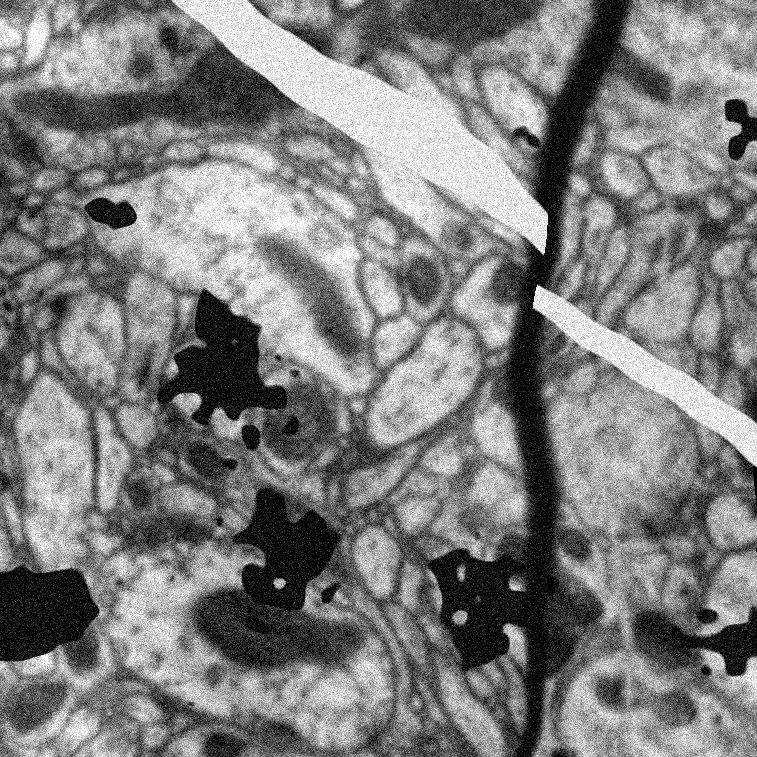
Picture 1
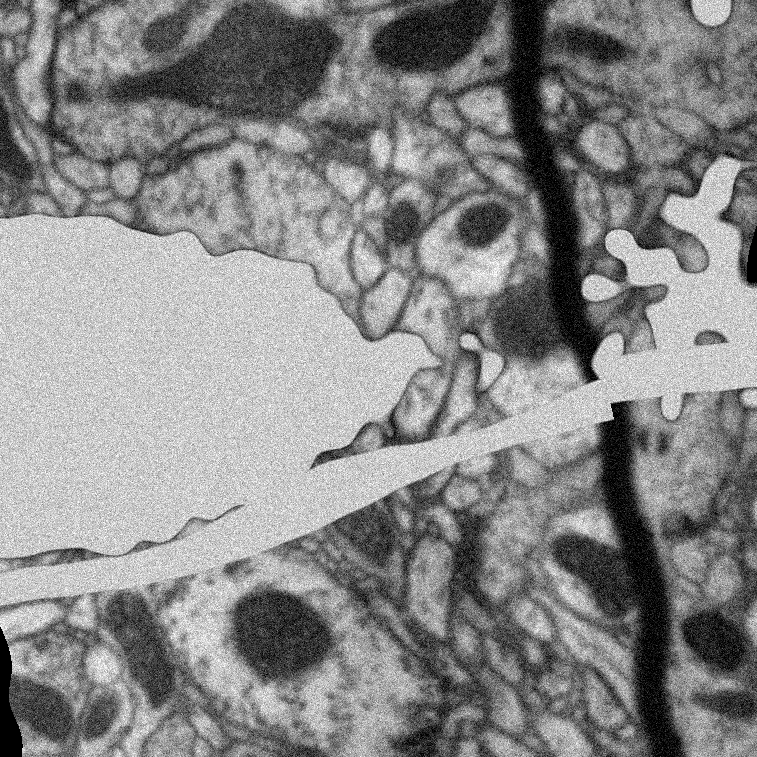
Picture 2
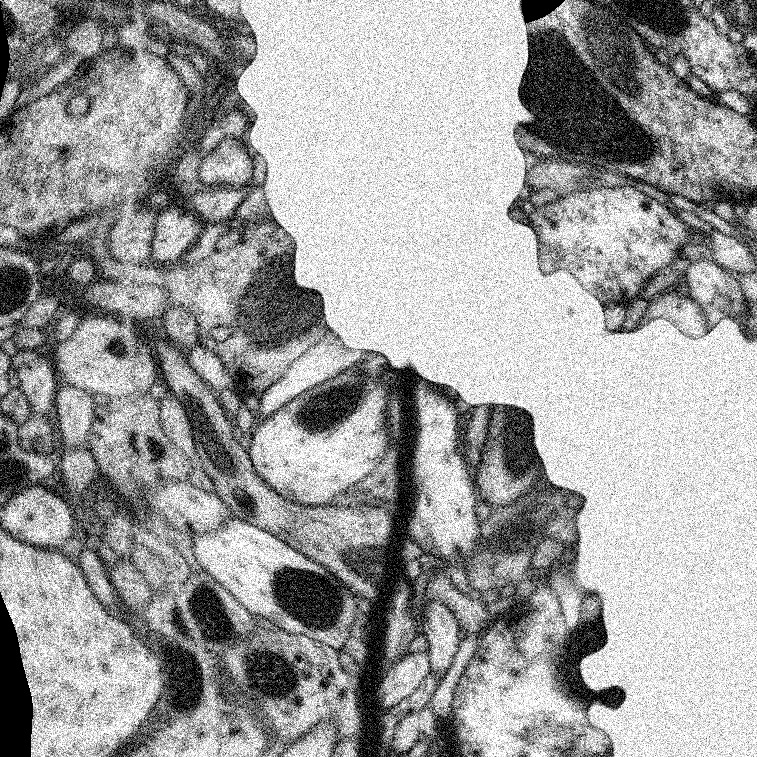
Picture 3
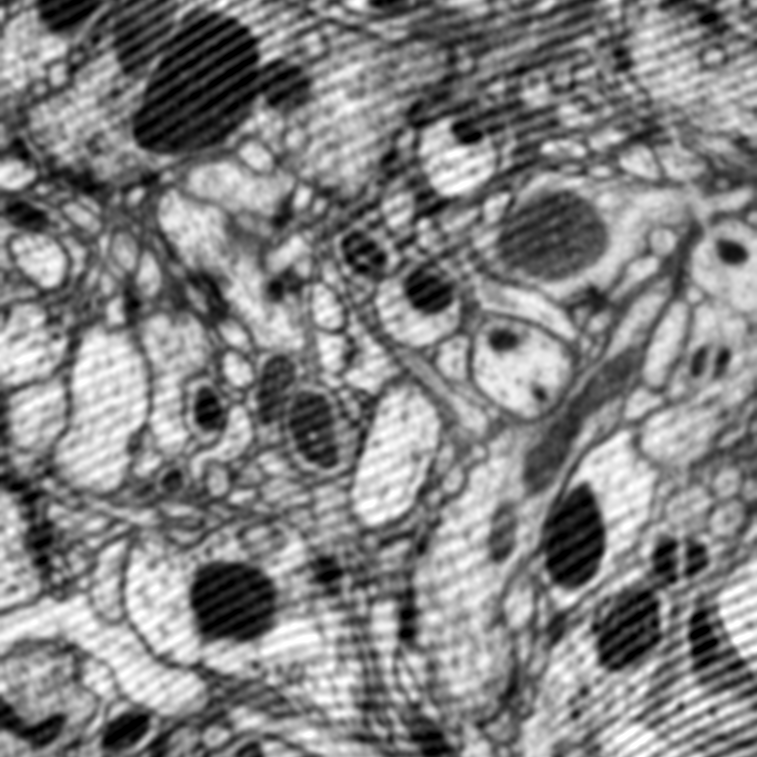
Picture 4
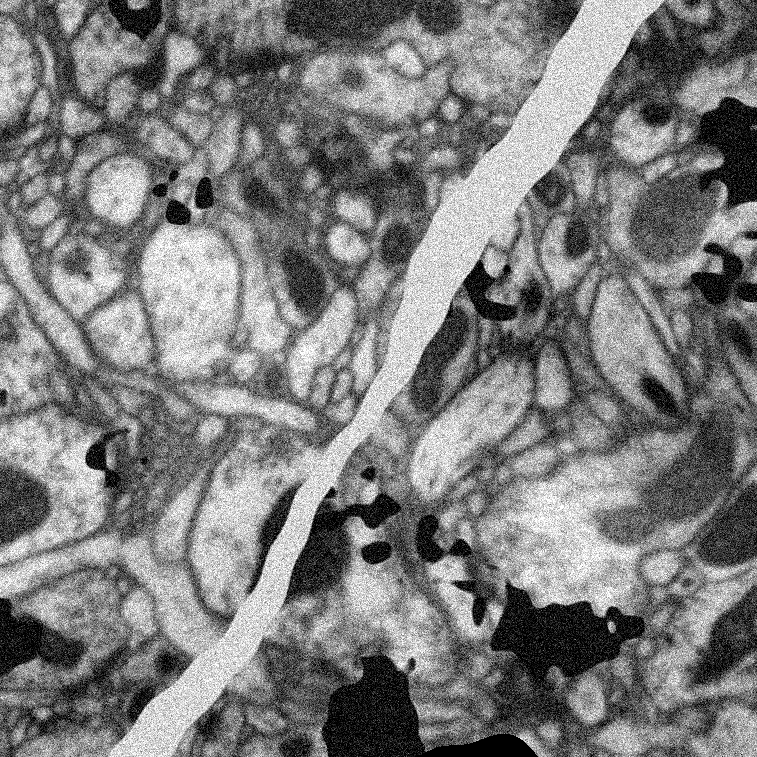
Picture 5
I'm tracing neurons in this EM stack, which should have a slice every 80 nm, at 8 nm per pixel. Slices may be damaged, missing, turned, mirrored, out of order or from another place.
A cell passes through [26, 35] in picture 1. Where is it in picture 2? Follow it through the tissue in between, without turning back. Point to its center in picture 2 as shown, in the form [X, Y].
[31, 75]

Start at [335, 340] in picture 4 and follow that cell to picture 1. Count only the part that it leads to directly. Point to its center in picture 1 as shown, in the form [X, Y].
[395, 337]

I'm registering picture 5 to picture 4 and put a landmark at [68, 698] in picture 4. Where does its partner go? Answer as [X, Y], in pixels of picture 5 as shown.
[102, 623]

